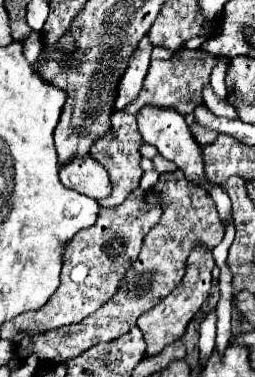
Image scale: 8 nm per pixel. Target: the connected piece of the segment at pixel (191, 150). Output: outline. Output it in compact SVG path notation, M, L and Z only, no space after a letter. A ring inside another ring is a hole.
M144 107L144 109L138 113L138 129L140 129L142 139L144 139L146 143L154 145L164 159L174 161L174 163L184 171L184 175L186 175L190 181L194 181L194 183L206 187L206 183L204 183L204 181L206 181L206 179L204 179L206 175L204 175L204 169L202 169L200 147L198 147L198 143L194 141L192 133L190 133L190 129L188 129L188 125L184 123L184 117L182 117L180 113L176 113L176 111L172 111L172 109Z

